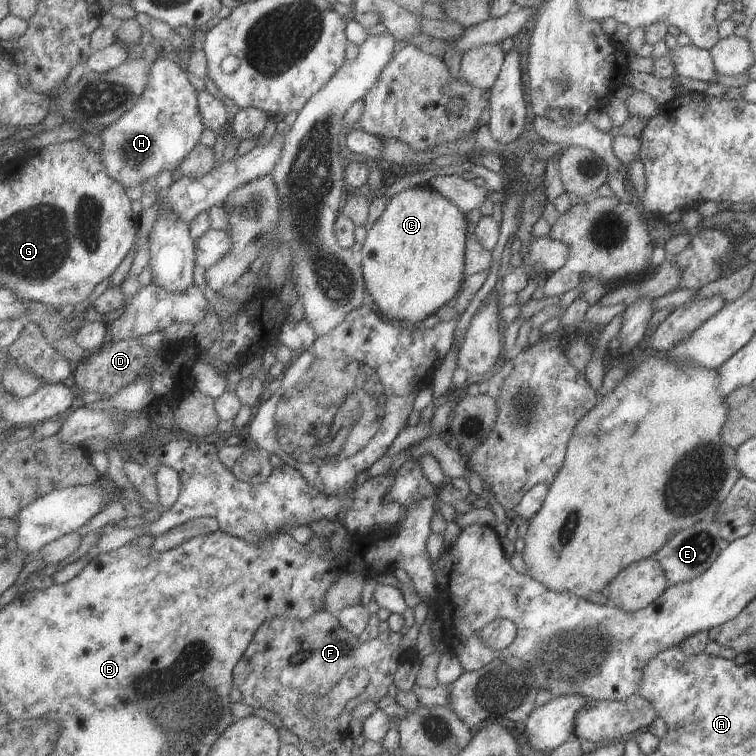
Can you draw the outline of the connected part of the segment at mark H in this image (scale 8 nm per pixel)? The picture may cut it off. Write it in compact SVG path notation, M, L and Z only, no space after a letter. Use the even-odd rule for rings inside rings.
M161 54L152 64L149 84L143 93L142 99L129 111L126 112L115 124L109 125L99 135L103 140L102 157L106 162L108 171L126 188L139 185L148 188L154 184L154 179L162 170L179 169L183 159L194 150L201 140L201 134L205 129L200 102L199 91L191 84L185 63L172 62L164 59Z

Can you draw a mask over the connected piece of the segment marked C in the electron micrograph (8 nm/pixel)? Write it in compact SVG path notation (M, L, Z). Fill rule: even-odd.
M418 184L388 200L382 215L367 230L361 248L362 267L370 302L389 320L401 320L409 326L421 323L445 304L453 305L466 278L467 239L473 231L465 213L443 193L431 186Z

